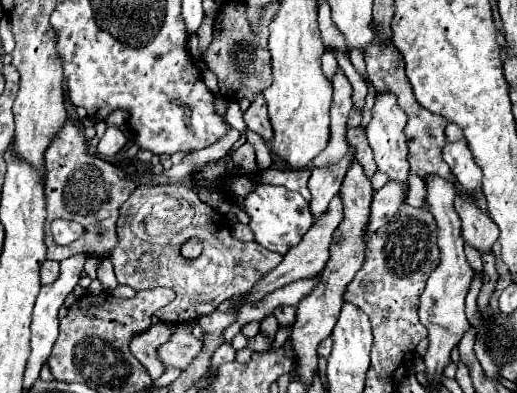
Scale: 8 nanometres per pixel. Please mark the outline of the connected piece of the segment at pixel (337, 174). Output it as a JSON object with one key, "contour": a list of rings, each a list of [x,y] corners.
{"contour":[[[349,146],[349,152],[335,164],[327,166],[327,168],[315,168],[311,172],[311,178],[309,178],[309,190],[313,194],[313,200],[309,202],[311,204],[311,212],[313,216],[319,216],[327,210],[331,198],[335,194],[339,194],[339,188],[341,188],[341,182],[345,178],[345,172],[349,170],[349,166],[355,162],[355,148]]]}

